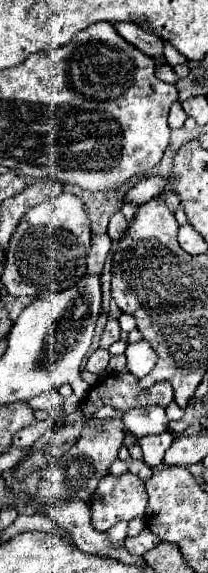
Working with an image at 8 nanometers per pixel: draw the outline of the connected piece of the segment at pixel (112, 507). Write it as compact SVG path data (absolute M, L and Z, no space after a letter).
M134 474L106 476L90 504L92 524L100 532L110 530L120 520L144 516L148 504L144 482Z

